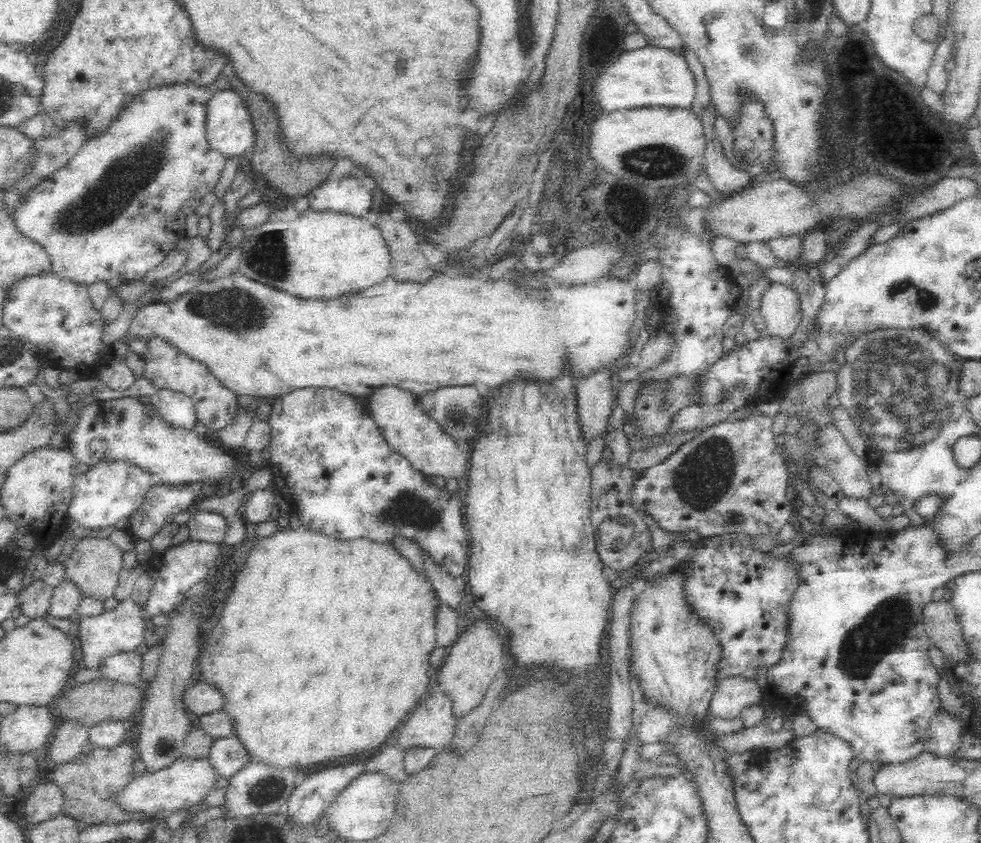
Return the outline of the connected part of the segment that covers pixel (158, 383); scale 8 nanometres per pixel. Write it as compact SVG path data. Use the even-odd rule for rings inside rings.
M158 338L147 343L141 358L145 362L143 377L147 378L154 388L178 391L189 396L193 402L197 420L207 429L216 432L232 422L240 407L236 400L237 394L220 385L204 365L194 362L188 356L183 356L173 346Z

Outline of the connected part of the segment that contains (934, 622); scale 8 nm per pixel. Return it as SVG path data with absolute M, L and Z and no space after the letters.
M930 599L922 607L921 625L946 658L964 658L964 643L952 603Z

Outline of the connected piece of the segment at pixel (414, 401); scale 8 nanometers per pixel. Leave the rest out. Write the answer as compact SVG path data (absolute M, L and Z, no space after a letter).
M384 383L372 387L364 396L365 409L377 424L381 435L390 447L404 455L410 464L422 473L440 475L444 478L462 476L467 468L468 453L460 451L456 438L446 432L438 421L425 413L419 402L419 395L406 387Z

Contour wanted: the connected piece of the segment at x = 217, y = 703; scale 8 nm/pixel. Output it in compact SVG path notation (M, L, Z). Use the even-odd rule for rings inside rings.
M196 679L189 690L186 690L188 711L193 717L225 711L228 699L218 685L206 680Z

